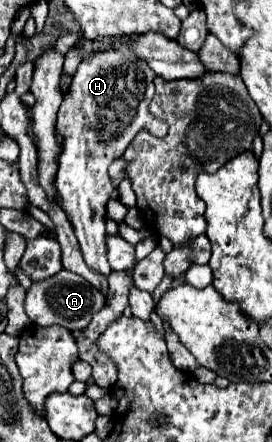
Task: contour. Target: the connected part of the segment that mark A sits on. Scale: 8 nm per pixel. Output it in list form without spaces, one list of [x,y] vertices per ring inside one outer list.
[[[61,269],[57,275],[51,275],[47,279],[33,281],[25,293],[25,313],[31,319],[31,323],[43,325],[43,327],[61,325],[69,331],[79,331],[87,327],[87,323],[103,307],[103,303],[105,303],[105,297],[99,289],[89,285],[77,273],[71,273],[65,269]]]

